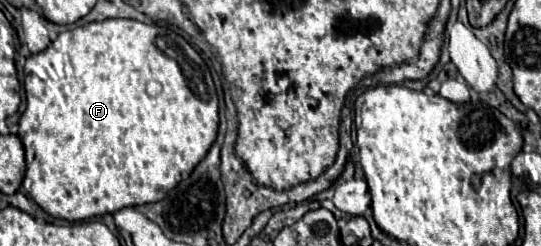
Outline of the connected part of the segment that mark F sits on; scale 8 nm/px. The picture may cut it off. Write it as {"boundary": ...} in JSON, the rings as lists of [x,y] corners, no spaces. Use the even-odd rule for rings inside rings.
{"boundary":[[[114,18],[103,22],[89,22],[85,26],[77,26],[69,32],[59,34],[59,38],[39,54],[33,54],[25,62],[25,94],[27,94],[27,108],[19,120],[19,138],[25,146],[27,158],[27,174],[23,184],[27,184],[29,196],[51,216],[77,222],[89,220],[103,214],[115,214],[127,206],[141,206],[163,200],[183,178],[187,178],[193,168],[205,158],[207,150],[217,138],[219,126],[219,98],[217,90],[209,72],[209,66],[201,58],[201,54],[177,32],[157,24],[143,24],[133,19]]]}

